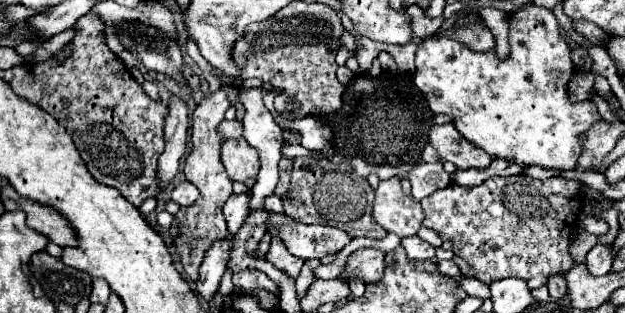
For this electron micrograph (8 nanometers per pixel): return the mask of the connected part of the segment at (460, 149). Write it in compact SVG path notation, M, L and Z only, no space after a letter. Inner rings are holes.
M453 123L433 125L429 131L429 143L443 161L451 161L457 169L485 169L493 161L489 153L465 141Z

